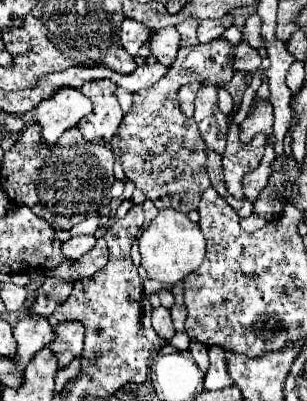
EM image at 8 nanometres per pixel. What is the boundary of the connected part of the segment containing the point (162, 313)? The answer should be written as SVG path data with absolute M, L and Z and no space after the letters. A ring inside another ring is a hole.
M163 306L155 308L153 314L151 314L151 318L153 318L153 328L155 328L155 332L159 334L159 338L169 340L169 338L175 336L175 328L173 328L171 314L169 314L167 308L163 308Z

